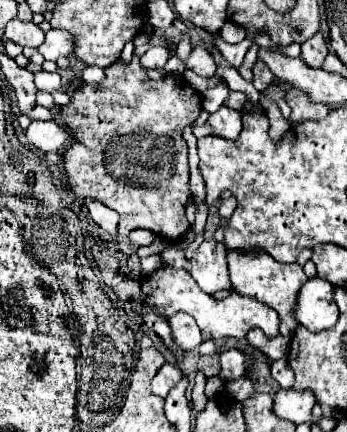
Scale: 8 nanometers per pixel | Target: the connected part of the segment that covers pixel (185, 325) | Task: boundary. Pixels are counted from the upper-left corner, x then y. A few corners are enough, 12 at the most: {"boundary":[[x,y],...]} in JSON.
{"boundary":[[191,315],[169,317],[177,345],[191,351],[203,337]]}

